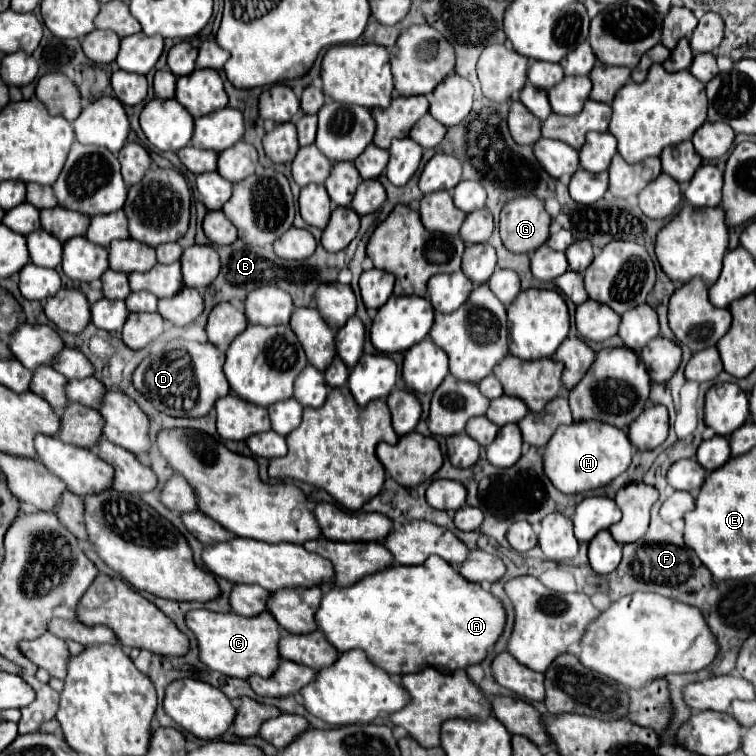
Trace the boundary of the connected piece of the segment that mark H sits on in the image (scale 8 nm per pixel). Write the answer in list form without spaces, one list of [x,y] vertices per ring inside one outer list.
[[[581,420],[559,426],[543,450],[543,472],[551,484],[563,494],[579,494],[607,486],[613,478],[623,474],[633,456],[633,444],[627,434],[601,420]]]

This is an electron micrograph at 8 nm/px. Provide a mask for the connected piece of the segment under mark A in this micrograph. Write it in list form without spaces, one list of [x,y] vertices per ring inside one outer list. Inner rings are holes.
[[[429,556],[419,566],[393,566],[383,572],[371,574],[349,588],[333,588],[323,594],[317,610],[319,630],[325,632],[327,640],[339,650],[349,652],[361,648],[369,660],[389,674],[411,674],[421,668],[437,668],[441,674],[449,674],[471,664],[485,660],[489,648],[495,646],[505,628],[505,608],[499,598],[481,586],[465,580],[451,564],[439,556]]]

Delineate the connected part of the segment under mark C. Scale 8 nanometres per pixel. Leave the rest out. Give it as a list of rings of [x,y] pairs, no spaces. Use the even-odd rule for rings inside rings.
[[[193,610],[187,614],[187,626],[197,636],[201,662],[207,664],[211,670],[217,670],[225,676],[247,680],[253,674],[269,678],[279,668],[281,626],[269,612],[247,618],[235,612],[219,614],[211,610]]]

